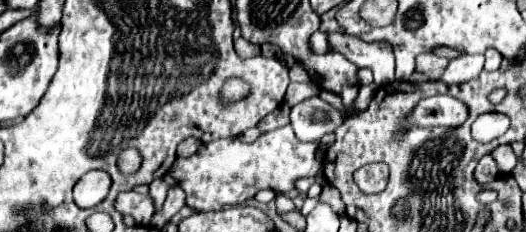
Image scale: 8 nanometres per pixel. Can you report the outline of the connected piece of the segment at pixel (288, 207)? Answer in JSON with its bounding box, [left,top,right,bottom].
[275,192,295,215]

